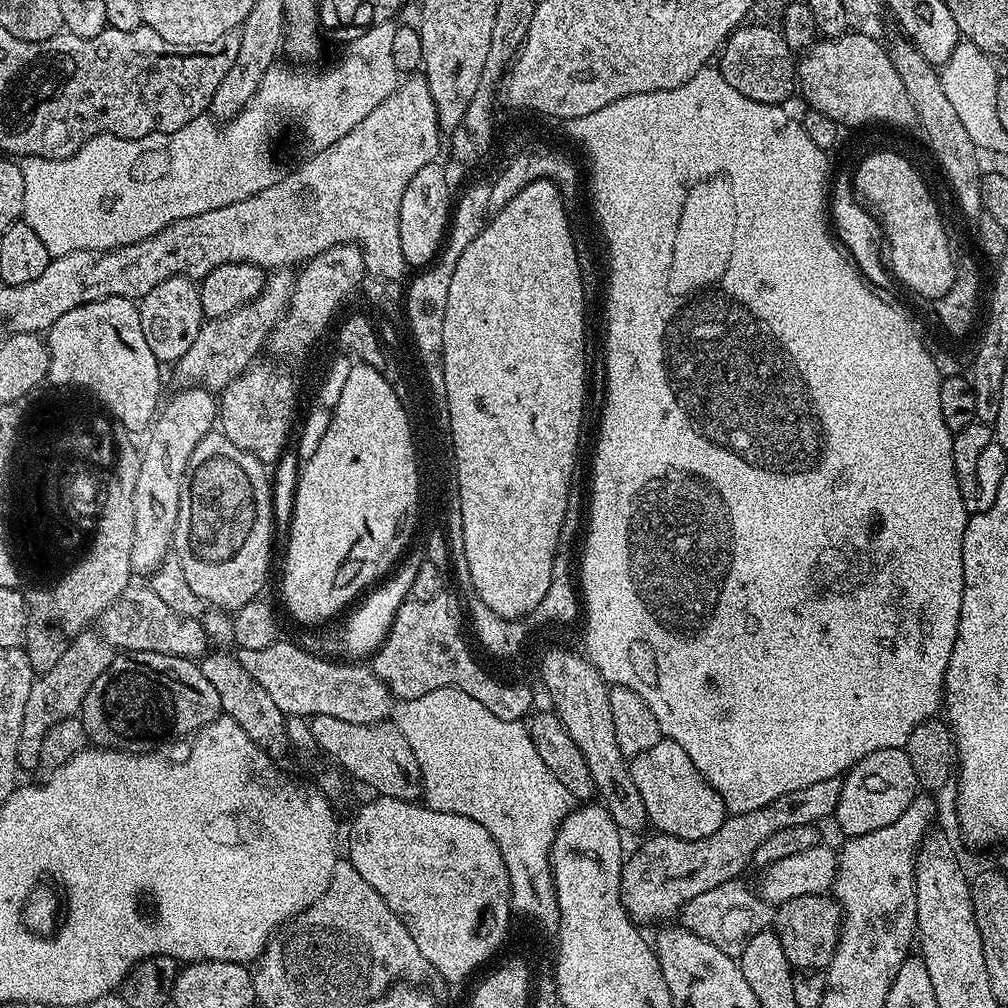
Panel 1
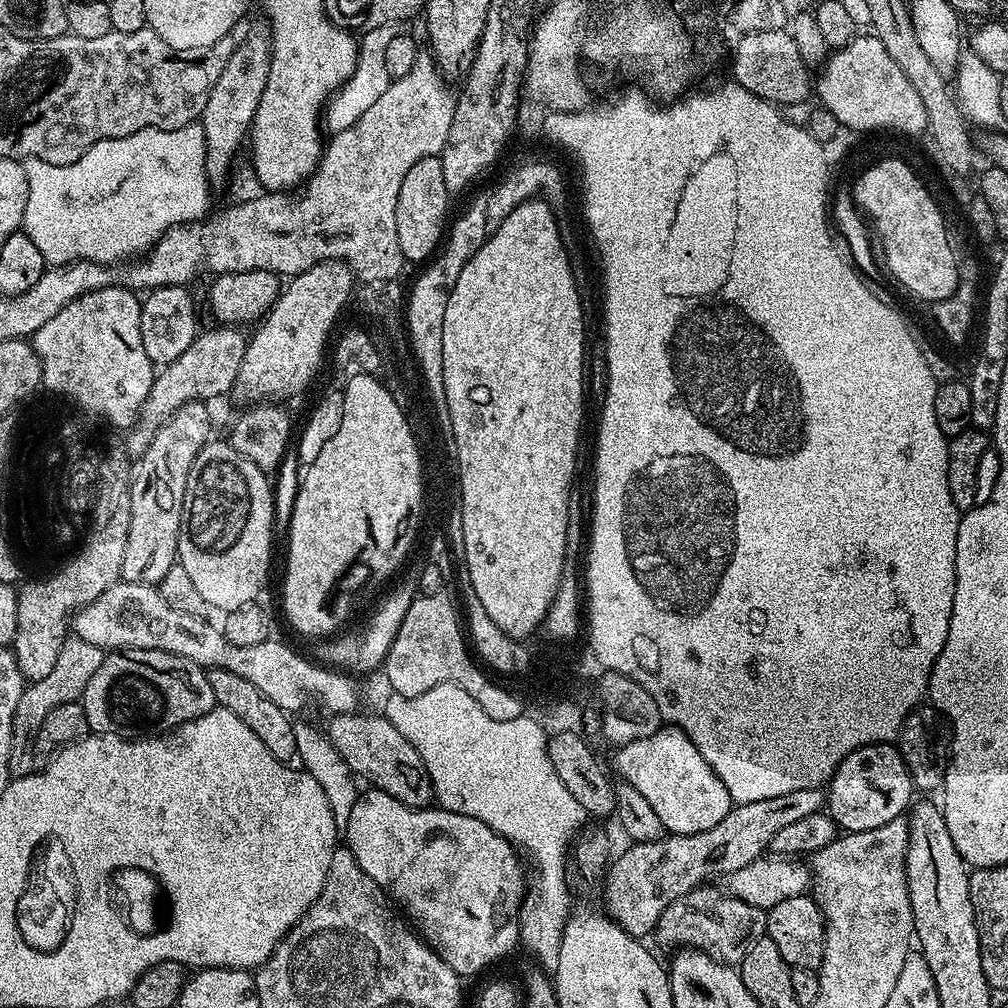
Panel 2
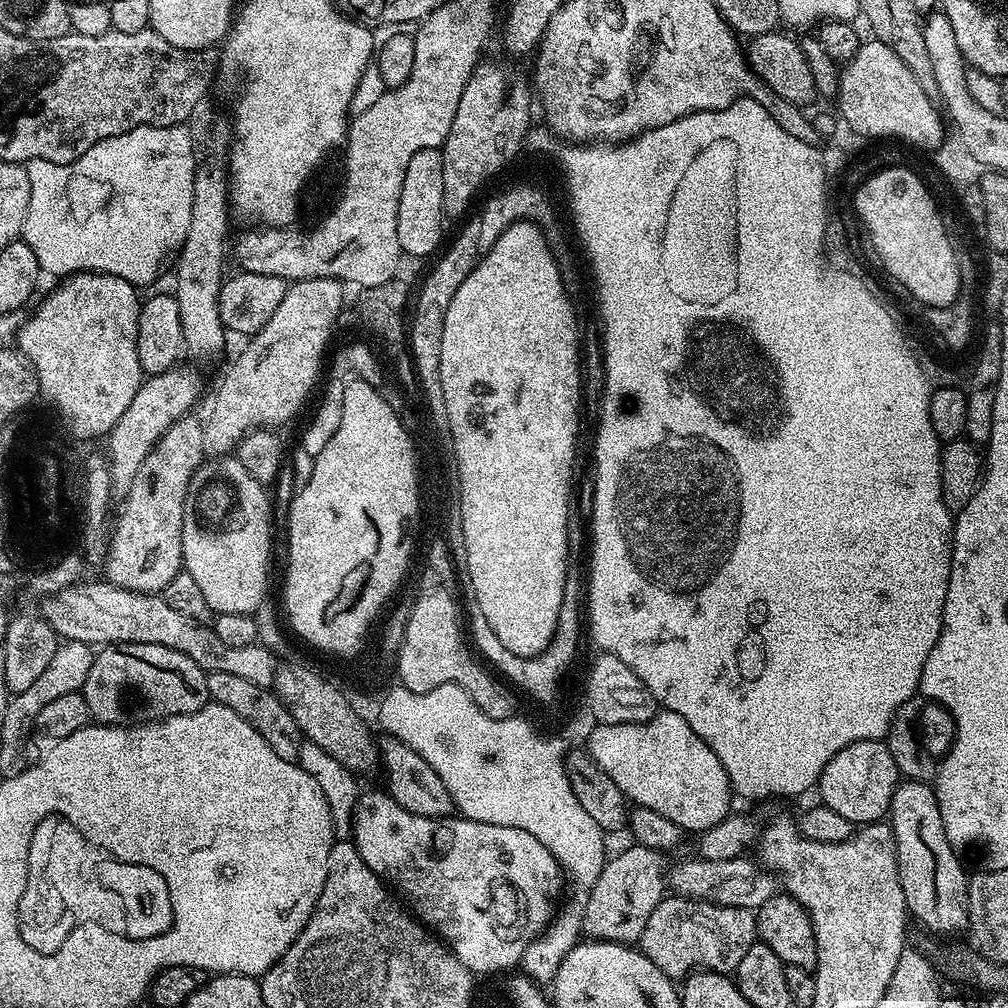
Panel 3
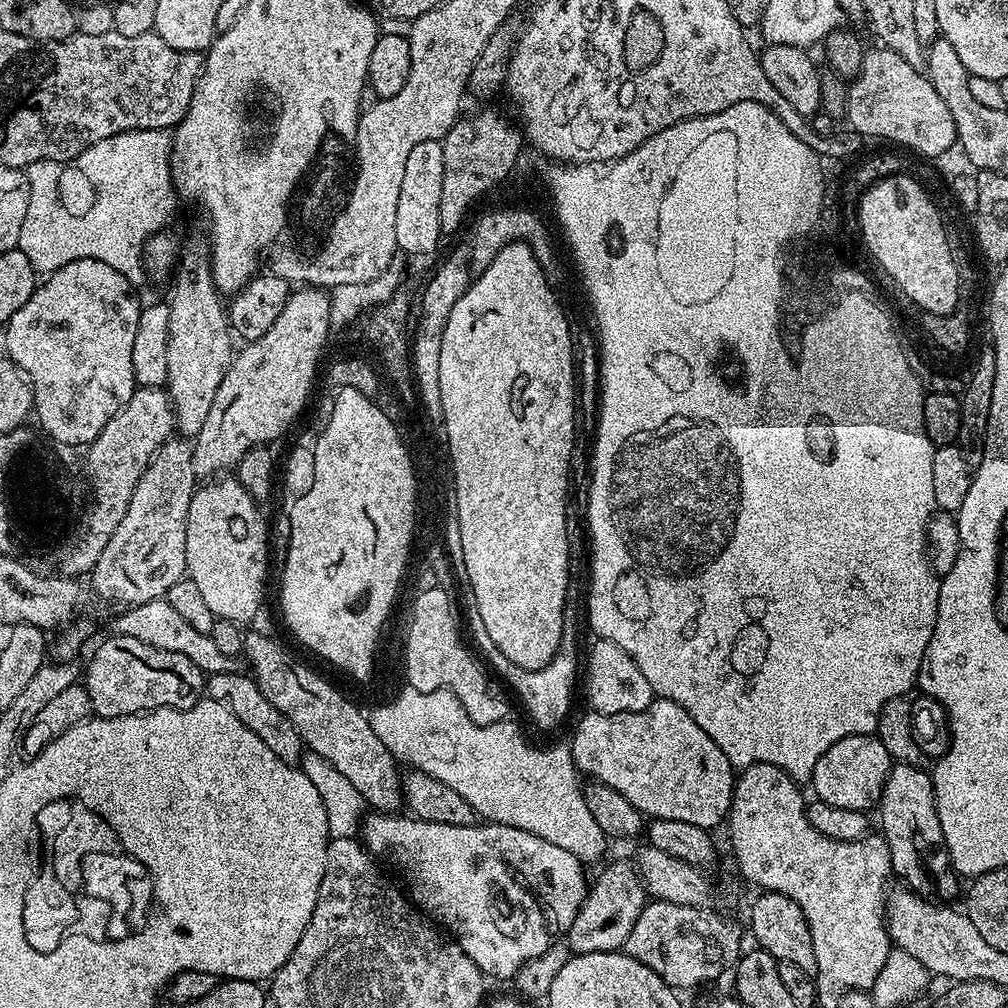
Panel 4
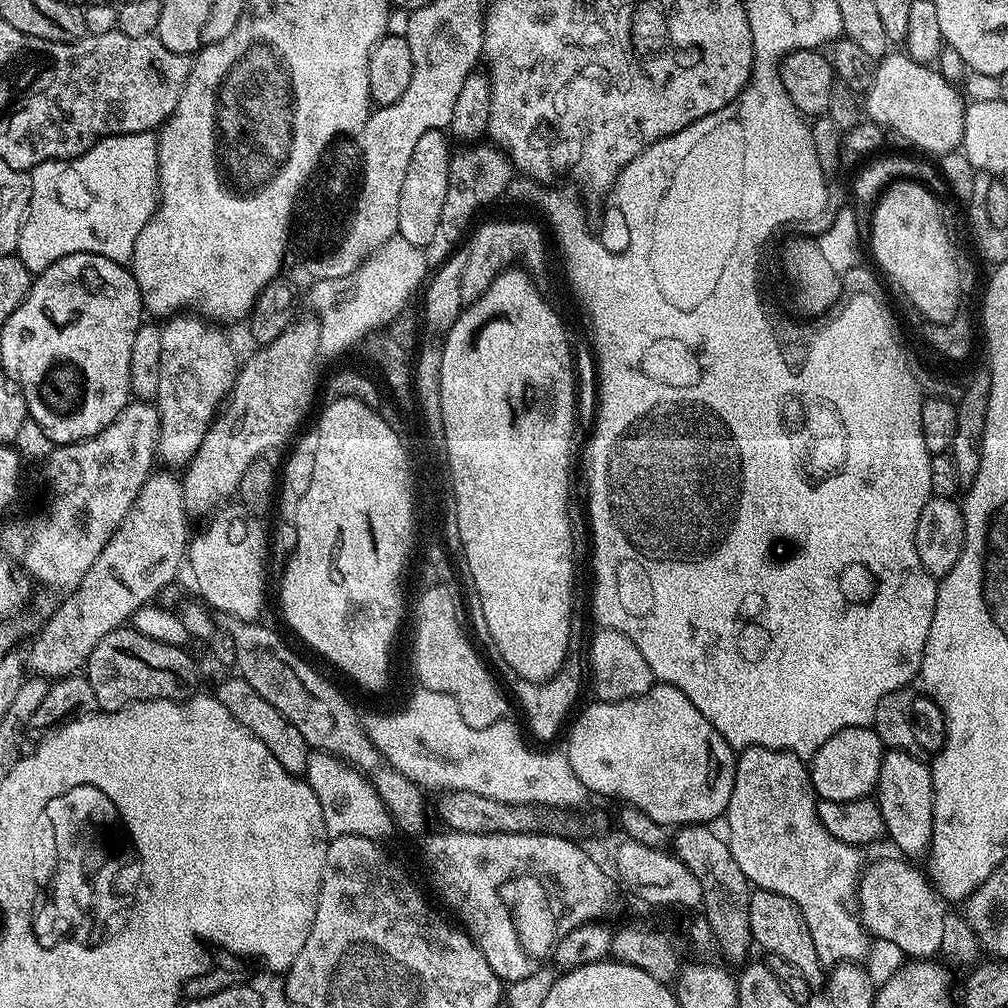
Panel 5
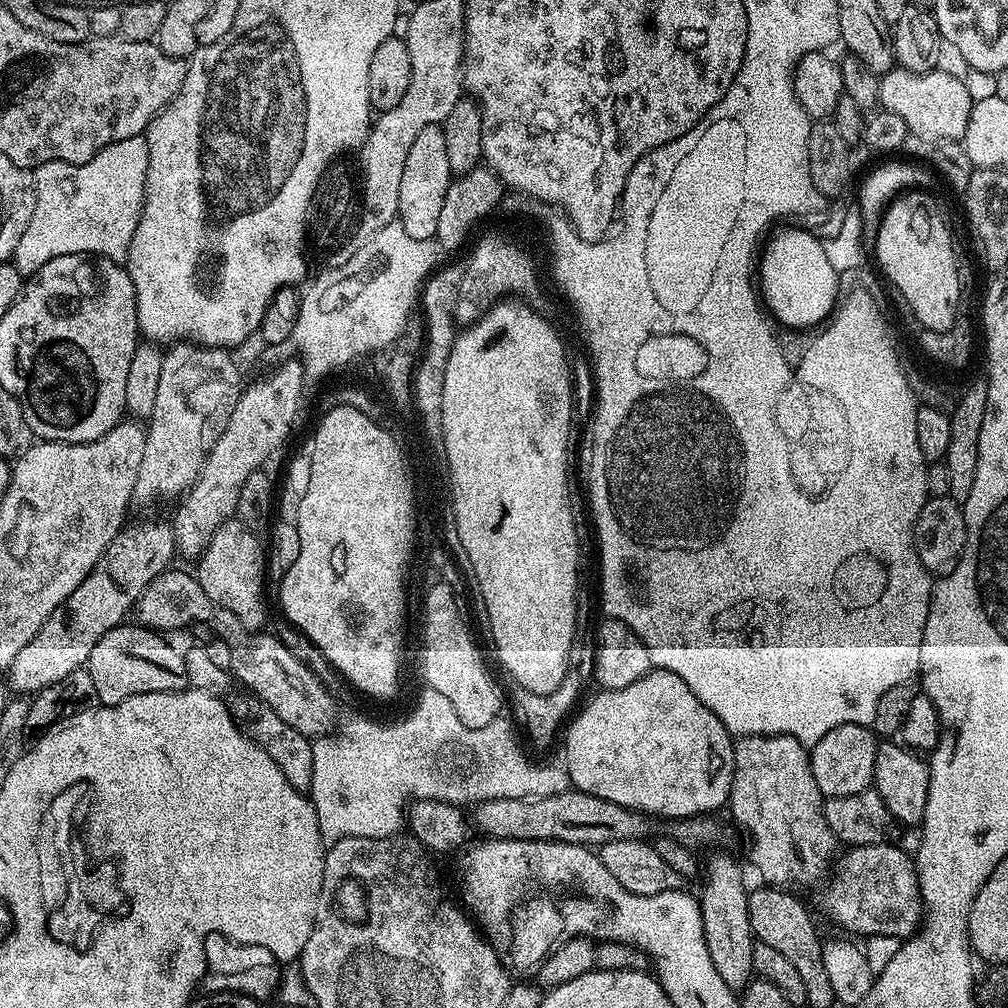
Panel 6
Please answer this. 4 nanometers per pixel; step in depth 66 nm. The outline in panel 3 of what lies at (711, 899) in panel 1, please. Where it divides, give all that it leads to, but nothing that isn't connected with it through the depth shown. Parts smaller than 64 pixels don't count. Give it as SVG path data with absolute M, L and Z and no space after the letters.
M668 894L658 902L658 906L654 906L650 918L646 918L646 928L642 930L638 947L641 954L662 970L662 974L680 982L688 973L697 970L735 973L738 962L742 962L746 950L750 950L757 940L756 913L753 909Z

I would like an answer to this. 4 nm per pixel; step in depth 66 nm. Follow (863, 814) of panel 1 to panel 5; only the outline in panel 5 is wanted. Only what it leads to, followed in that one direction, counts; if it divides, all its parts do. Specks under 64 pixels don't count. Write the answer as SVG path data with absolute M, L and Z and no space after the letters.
M871 726L838 730L838 734L826 738L826 742L822 742L822 746L810 757L813 792L819 799L830 802L854 802L871 797L876 792L885 751L884 743Z

